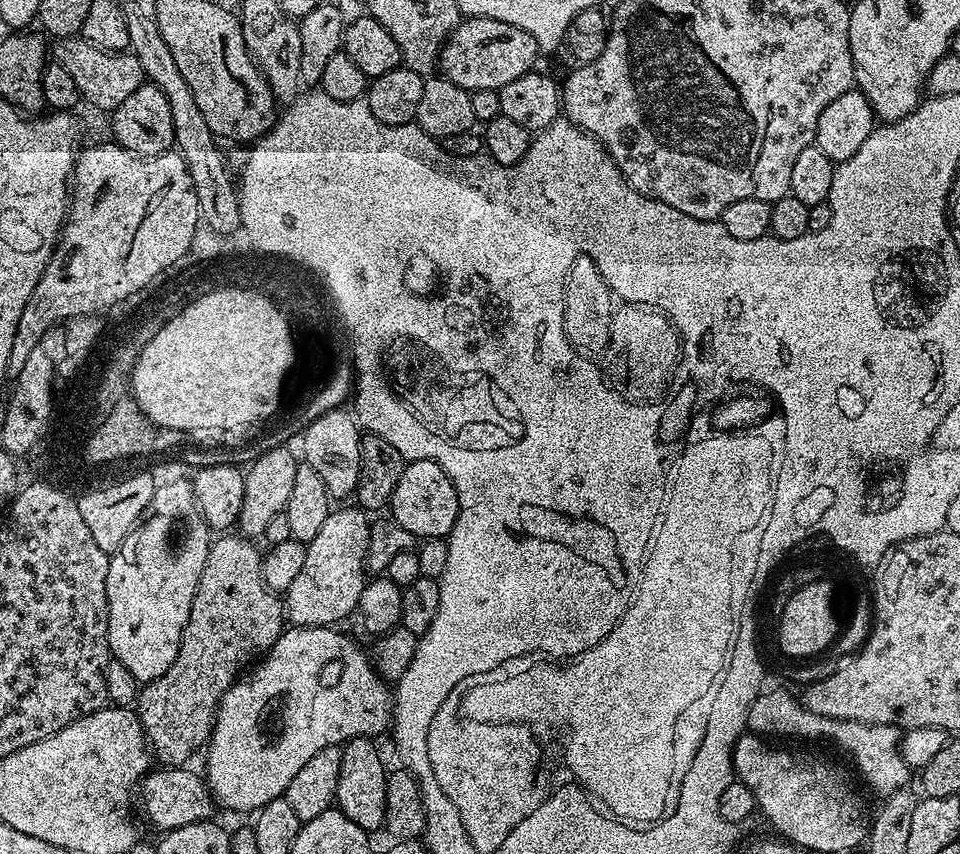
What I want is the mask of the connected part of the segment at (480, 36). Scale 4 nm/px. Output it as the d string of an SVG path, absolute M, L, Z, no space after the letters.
M469 16L461 19L448 36L440 51L438 68L447 80L468 92L498 90L506 86L506 82L514 82L514 78L522 78L522 74L533 71L537 67L536 56L536 43L526 30L518 30L518 26L510 26L510 22L498 22L494 18Z

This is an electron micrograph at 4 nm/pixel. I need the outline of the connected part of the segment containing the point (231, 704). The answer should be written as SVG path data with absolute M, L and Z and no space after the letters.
M295 626L285 627L280 633L280 637L274 642L274 646L263 653L251 665L250 670L245 671L230 687L226 694L220 699L220 705L216 708L216 718L212 722L212 734L206 745L208 751L208 772L206 771L206 783L212 799L217 805L229 808L232 812L255 813L266 802L274 802L274 798L283 796L286 789L290 786L290 781L294 779L294 774L318 754L318 750L326 750L326 746L343 746L352 739L353 736L366 736L369 738L379 737L379 732L387 733L392 722L392 710L394 707L394 696L390 691L389 685L383 676L376 671L376 665L372 663L369 653L364 652L336 626L327 628L298 628Z

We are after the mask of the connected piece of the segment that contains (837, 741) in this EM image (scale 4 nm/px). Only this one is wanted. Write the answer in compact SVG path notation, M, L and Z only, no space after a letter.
M776 688L773 692L768 692L768 690L761 691L760 695L757 696L748 711L746 728L749 733L765 738L776 738L772 736L793 736L796 740L829 740L834 747L841 748L856 763L856 768L860 771L861 778L874 791L880 792L879 795L881 797L889 796L892 792L898 792L909 787L908 775L910 775L910 769L908 763L900 757L899 747L902 732L895 724L863 724L862 722L854 722L853 720L826 718L822 714L814 714L810 709L805 708L797 697L795 700L790 693Z

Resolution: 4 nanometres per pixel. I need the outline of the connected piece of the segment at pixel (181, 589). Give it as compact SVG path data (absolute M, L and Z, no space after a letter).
M187 479L172 480L169 484L161 483L157 487L156 493L152 495L150 515L133 528L118 551L111 553L106 574L106 648L111 659L128 667L138 681L153 680L170 670L170 662L174 662L178 654L180 639L190 618L190 606L198 590L198 578L202 578L202 566L206 566L209 543L210 529L196 504L191 483Z

